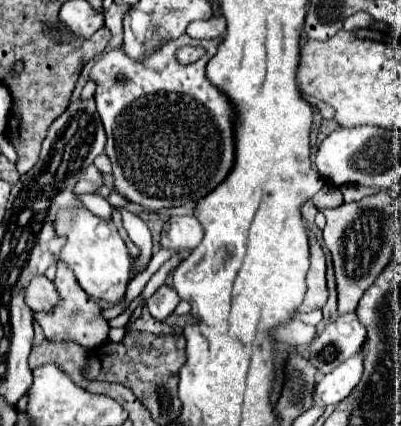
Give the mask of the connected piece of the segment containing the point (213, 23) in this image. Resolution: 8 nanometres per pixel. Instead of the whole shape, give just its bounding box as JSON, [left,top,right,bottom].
[186,16,226,38]

